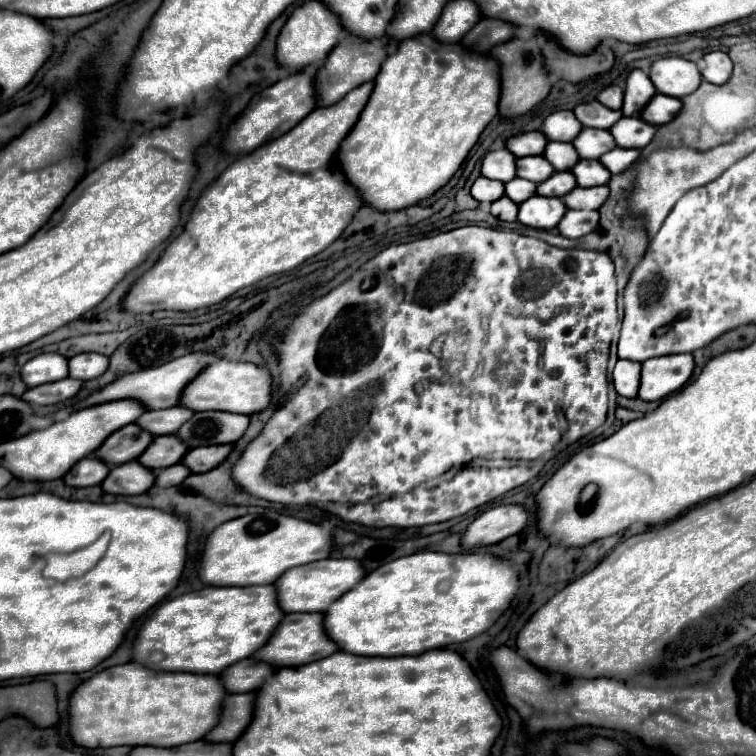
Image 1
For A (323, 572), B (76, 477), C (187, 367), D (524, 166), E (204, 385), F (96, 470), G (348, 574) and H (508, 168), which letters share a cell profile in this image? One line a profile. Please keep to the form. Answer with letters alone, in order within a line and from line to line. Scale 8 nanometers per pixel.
A G
B F
C
D
E
H

